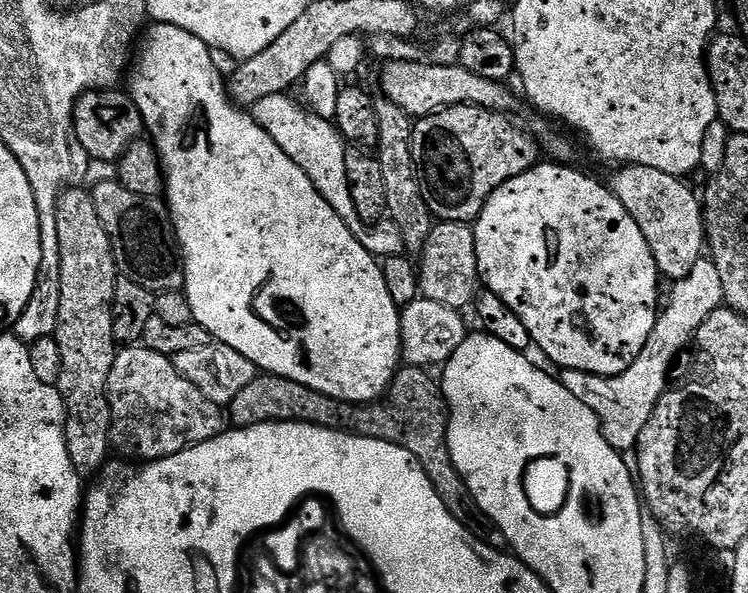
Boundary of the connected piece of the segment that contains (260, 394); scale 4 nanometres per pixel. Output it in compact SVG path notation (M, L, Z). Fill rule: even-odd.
M404 366L397 371L388 391L370 404L346 404L333 402L318 390L302 386L290 378L257 374L254 382L243 387L226 406L226 416L237 428L251 424L261 424L271 420L301 420L304 424L323 424L339 426L357 436L373 436L379 440L388 440L391 444L402 446L418 458L426 470L430 482L438 490L446 510L458 518L462 526L470 528L477 540L486 542L492 548L508 548L506 534L474 502L466 486L464 476L454 466L450 446L448 445L448 402L444 398L443 387L432 377L431 371L423 368Z

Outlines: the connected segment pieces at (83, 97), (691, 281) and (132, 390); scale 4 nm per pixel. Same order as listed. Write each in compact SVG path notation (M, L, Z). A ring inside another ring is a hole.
M98 88L82 93L74 106L74 130L76 140L82 142L89 161L119 161L120 156L130 146L130 142L141 139L146 129L144 119L127 91Z
M702 258L686 274L686 278L675 281L671 285L672 293L668 296L668 305L659 309L654 330L650 330L650 338L646 338L646 346L638 358L622 374L617 376L595 376L582 370L563 369L558 379L578 402L590 406L590 410L600 420L600 429L610 446L621 454L628 454L639 445L642 430L646 430L646 422L650 422L650 414L654 406L662 399L668 384L668 371L676 360L676 355L687 344L693 343L698 329L716 308L724 304L722 277L718 274L718 266L714 266L711 258Z
M124 346L117 351L108 379L108 405L112 415L112 448L124 455L121 457L136 462L161 460L170 454L178 454L214 438L226 428L221 405L210 402L194 382L182 378L173 366L171 356L163 356L143 346Z

